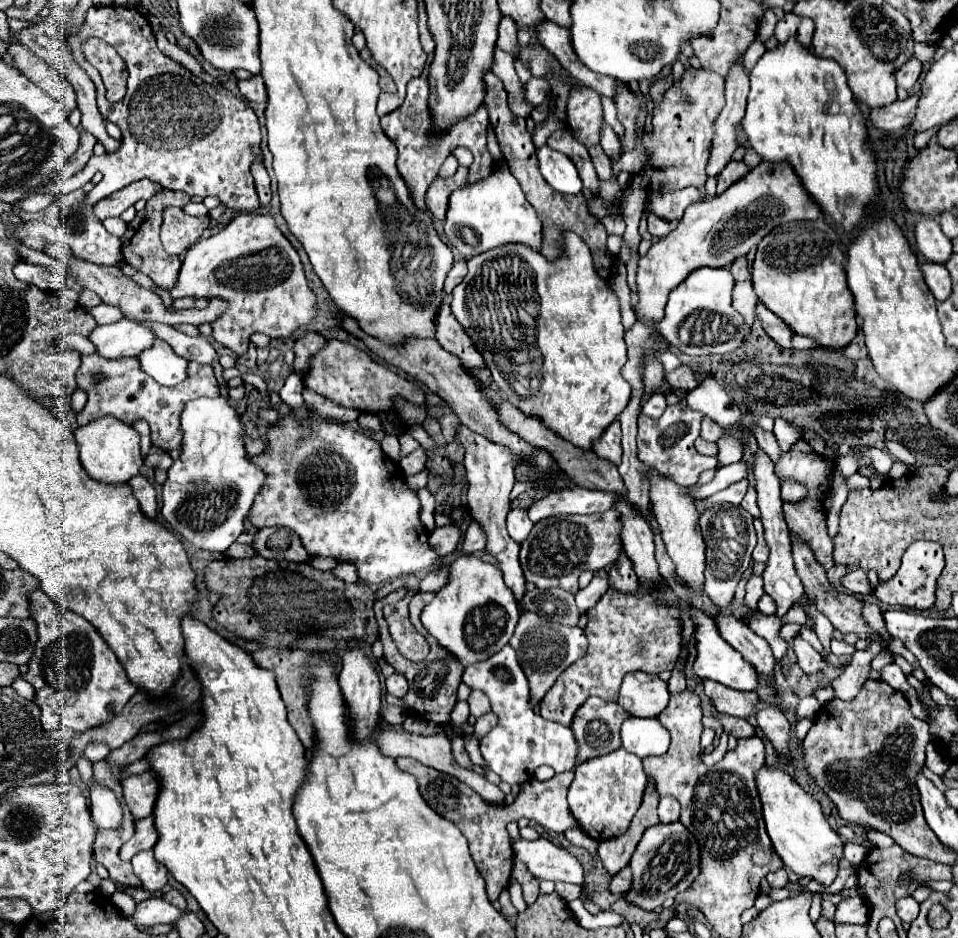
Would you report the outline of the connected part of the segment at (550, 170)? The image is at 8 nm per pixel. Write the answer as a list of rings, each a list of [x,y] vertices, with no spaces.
[[[544,145],[538,149],[538,161],[544,179],[552,189],[556,189],[562,195],[578,195],[582,191],[582,181],[568,155]]]

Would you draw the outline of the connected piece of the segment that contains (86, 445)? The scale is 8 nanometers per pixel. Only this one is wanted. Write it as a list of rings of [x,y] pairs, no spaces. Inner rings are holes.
[[[102,417],[94,423],[78,427],[74,431],[74,437],[80,451],[80,463],[92,479],[98,479],[102,483],[126,483],[138,475],[140,467],[144,465],[140,457],[138,433],[130,425],[118,423],[114,417]]]

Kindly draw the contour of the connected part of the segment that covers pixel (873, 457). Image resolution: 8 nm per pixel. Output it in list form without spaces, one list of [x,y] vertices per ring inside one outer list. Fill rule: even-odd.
[[[878,448],[867,449],[864,453],[880,474],[887,475],[889,473],[890,465],[892,465],[892,457],[889,453]]]

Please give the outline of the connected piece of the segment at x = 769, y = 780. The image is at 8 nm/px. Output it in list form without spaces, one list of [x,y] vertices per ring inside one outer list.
[[[766,765],[758,771],[756,783],[762,799],[766,831],[782,863],[790,867],[798,877],[808,877],[828,887],[836,879],[844,841],[828,825],[820,803],[814,801],[790,775],[778,769],[770,769]]]

